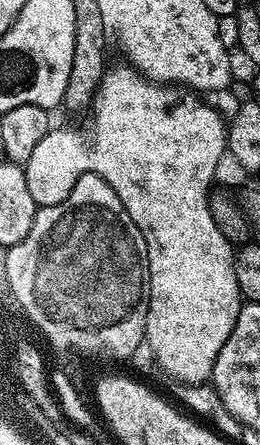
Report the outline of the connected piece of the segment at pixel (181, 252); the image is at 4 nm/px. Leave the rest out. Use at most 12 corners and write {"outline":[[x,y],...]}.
{"outline":[[109,67],[85,128],[23,165],[41,208],[86,170],[149,256],[144,332],[204,382],[242,303],[208,205],[228,124]]}

